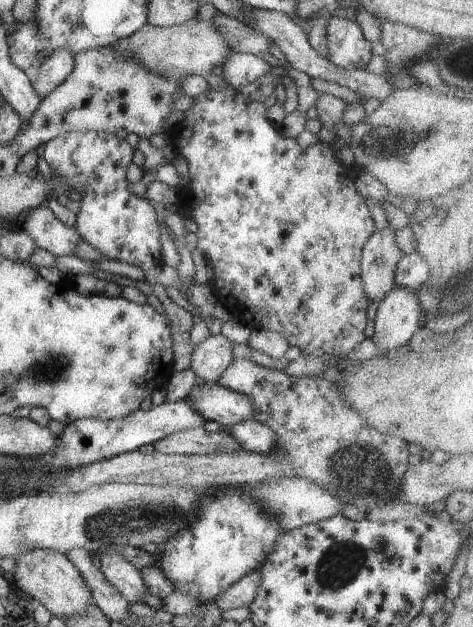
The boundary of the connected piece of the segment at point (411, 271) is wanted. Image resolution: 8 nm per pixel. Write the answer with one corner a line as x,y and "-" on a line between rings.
418,253
403,256
397,261
394,274
395,287
408,288
415,292
429,281
430,268
428,262

